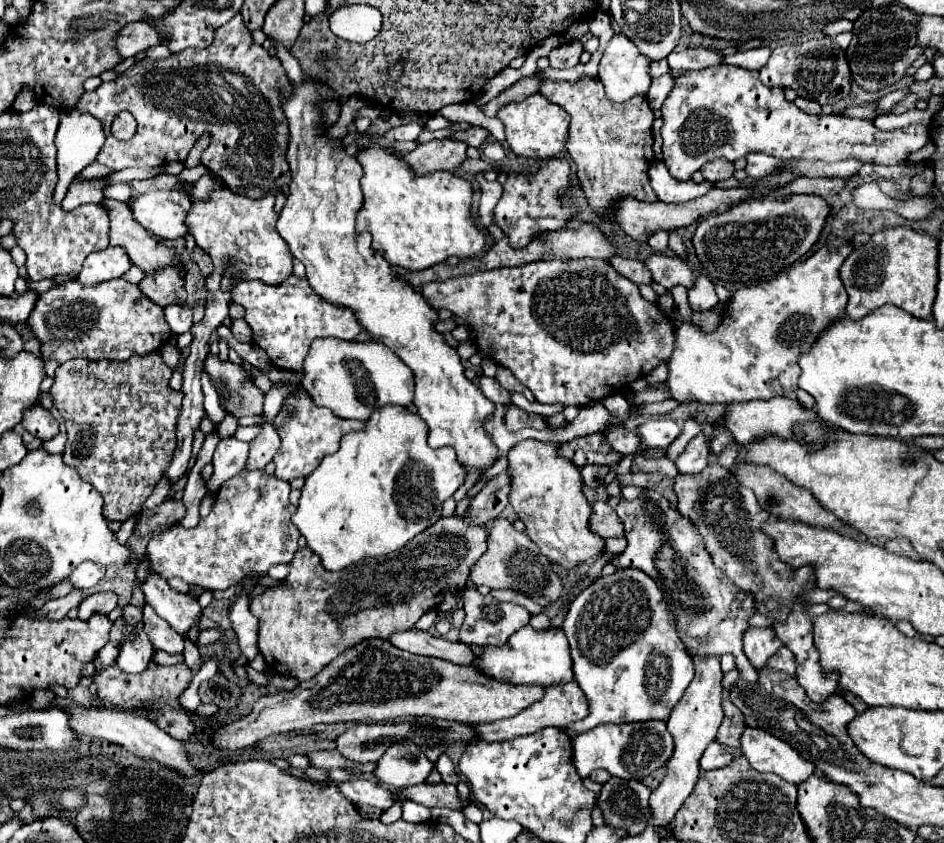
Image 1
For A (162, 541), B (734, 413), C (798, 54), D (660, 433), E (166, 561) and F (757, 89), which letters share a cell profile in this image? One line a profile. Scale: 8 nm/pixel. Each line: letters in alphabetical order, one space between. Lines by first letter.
A E
B
C
D
F

